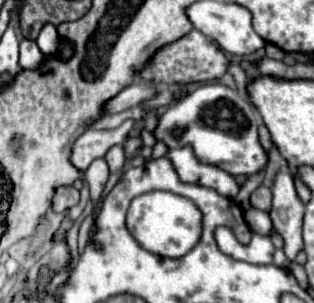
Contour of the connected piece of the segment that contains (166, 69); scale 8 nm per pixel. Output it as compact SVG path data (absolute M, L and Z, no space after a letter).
M191 30L187 36L181 40L161 48L153 60L147 64L143 72L137 74L137 78L145 82L157 82L157 84L189 84L189 82L207 82L207 80L217 80L225 74L227 70L227 58L225 54L217 48L213 40L203 36L199 30Z

